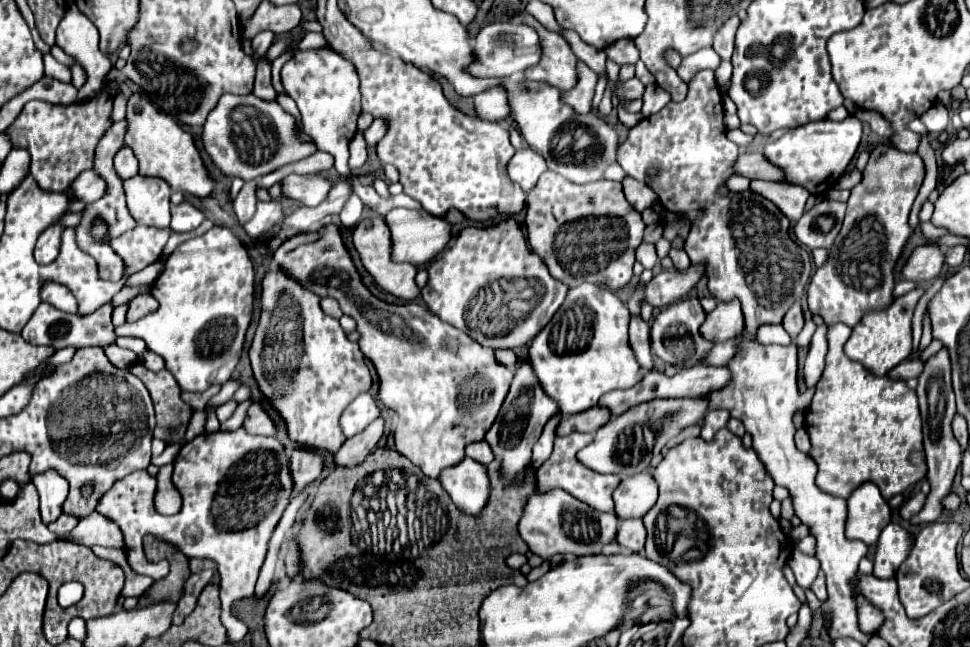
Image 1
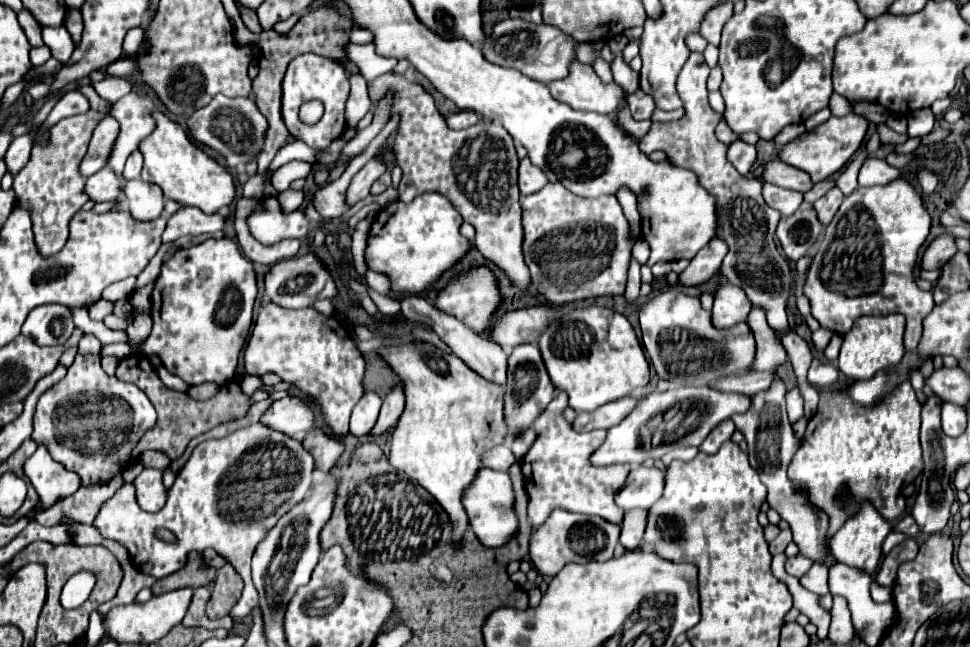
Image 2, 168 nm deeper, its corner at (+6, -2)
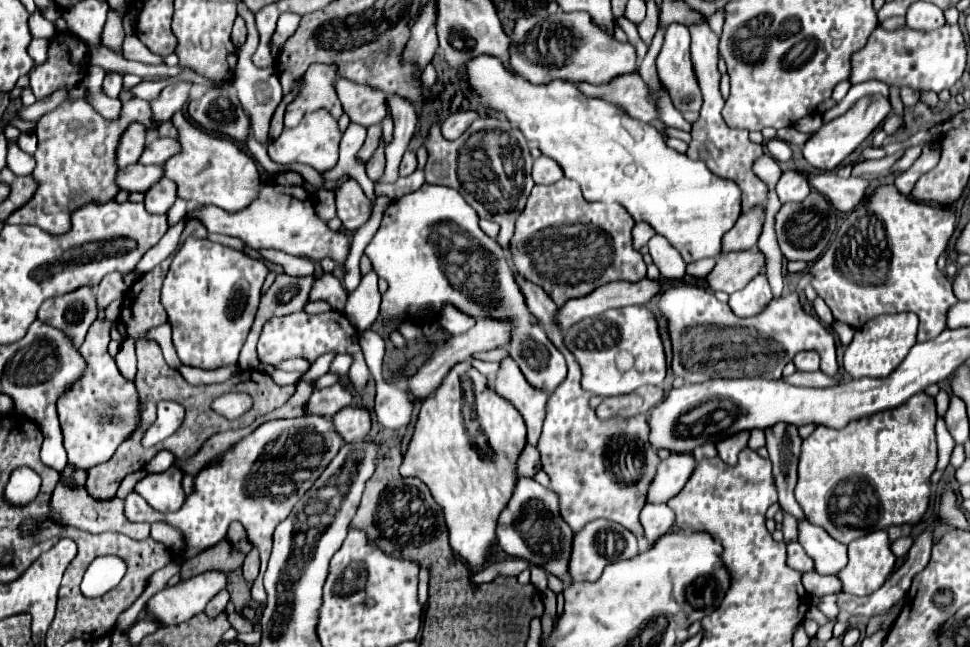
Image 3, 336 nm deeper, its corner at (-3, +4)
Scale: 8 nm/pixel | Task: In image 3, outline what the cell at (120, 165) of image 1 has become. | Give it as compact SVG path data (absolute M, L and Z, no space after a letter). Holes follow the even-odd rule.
M152 139L142 153L142 165L164 165L170 157L180 153L178 139Z

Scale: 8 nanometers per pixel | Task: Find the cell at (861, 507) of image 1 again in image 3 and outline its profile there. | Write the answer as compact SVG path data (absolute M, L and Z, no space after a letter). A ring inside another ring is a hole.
M874 531L848 545L848 565L836 575L848 595L870 595L882 587L896 563L886 531Z

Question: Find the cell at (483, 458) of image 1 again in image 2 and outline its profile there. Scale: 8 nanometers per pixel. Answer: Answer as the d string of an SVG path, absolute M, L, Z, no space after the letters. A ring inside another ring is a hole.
M495 445L493 449L483 453L481 463L483 463L483 467L507 471L515 463L515 457L513 457L513 453L511 453L511 449L507 445Z

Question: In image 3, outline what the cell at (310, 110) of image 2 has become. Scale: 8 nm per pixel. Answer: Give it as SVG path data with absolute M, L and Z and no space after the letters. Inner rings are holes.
M316 109L308 113L298 127L284 129L278 139L274 139L268 145L268 155L274 163L288 165L288 163L304 163L314 167L316 171L328 171L338 163L338 143L342 139L342 133L338 129L338 121L326 111Z

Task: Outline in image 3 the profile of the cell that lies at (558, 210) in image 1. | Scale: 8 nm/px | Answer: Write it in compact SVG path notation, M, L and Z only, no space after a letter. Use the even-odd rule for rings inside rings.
M564 177L562 181L552 185L534 185L524 211L516 221L516 231L510 239L512 263L518 275L542 287L546 295L558 307L562 307L566 301L586 297L604 283L618 279L640 281L642 277L646 277L646 263L642 255L632 247L632 227L634 219L624 209L620 209L620 205L588 203L582 197L578 183L572 179Z

